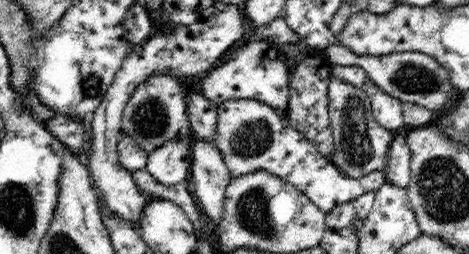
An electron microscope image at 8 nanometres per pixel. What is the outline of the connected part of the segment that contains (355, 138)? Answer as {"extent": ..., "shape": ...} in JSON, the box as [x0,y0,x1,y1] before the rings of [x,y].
{"extent":[328,77,393,178],"shape":[[[331,77],[328,84],[329,116],[334,145],[331,162],[347,178],[361,178],[374,170],[383,171],[388,161],[393,131],[380,125],[372,113],[369,95],[358,86]]]}

